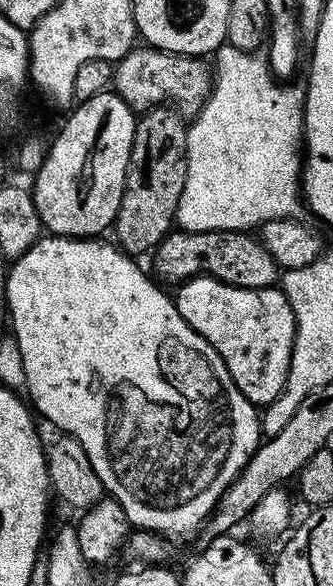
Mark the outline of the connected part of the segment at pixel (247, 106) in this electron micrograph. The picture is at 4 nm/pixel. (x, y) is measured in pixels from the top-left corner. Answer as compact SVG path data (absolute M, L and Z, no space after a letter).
M223 45L218 48L212 67L216 74L212 79L212 90L201 111L193 116L186 132L186 180L184 193L180 193L176 223L183 231L250 231L270 219L288 219L301 216L304 211L302 198L302 165L304 162L304 136L302 134L302 105L306 93L301 86L281 87L279 80L270 72L270 64L261 54L240 51Z

